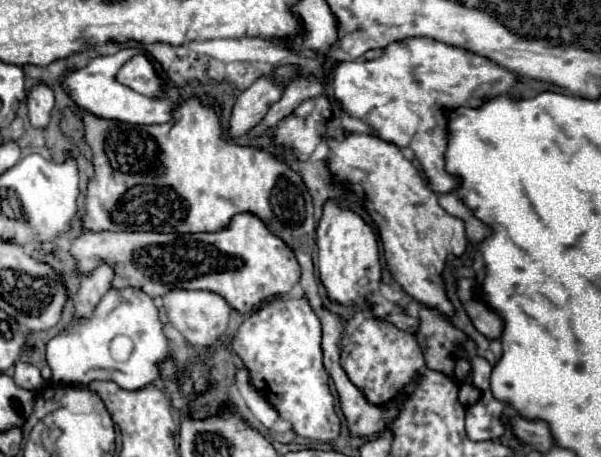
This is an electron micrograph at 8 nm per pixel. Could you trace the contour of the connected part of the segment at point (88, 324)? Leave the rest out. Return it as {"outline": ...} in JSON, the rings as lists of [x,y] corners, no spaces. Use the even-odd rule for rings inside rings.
{"outline":[[[140,288],[108,290],[104,298],[96,304],[92,318],[76,318],[68,328],[60,330],[46,344],[46,362],[52,370],[50,380],[54,384],[72,382],[70,372],[76,372],[78,368],[84,370],[104,368],[132,376],[134,388],[144,388],[160,378],[160,364],[166,362],[168,358],[174,358],[174,352],[168,346],[168,338],[164,332],[164,324],[160,322],[158,308],[154,300]],[[118,334],[124,334],[134,342],[134,350],[130,358],[124,362],[114,360],[110,352],[110,342]]]}

